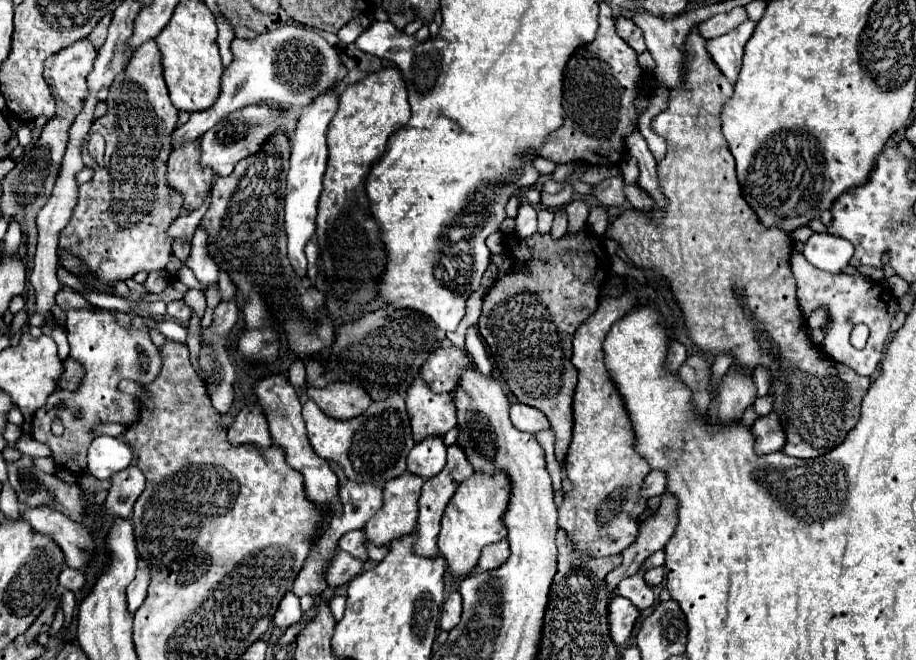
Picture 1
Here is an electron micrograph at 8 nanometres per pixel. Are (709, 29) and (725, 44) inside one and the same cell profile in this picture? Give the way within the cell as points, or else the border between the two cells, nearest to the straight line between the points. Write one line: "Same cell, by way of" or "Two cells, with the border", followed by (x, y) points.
Two cells, with the border (709, 40), (729, 33), (749, 18)

